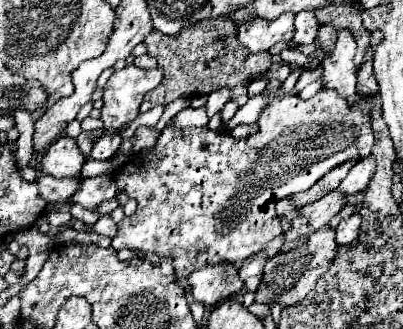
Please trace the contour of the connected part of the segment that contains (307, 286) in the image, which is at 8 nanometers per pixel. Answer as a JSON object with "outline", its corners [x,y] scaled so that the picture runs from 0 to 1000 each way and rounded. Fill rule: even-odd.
{"outline":[[[695,605],[685,617],[685,647],[720,653],[725,696],[705,708],[700,763],[660,799],[655,842],[635,884],[630,915],[635,921],[690,921],[690,927],[710,933],[710,927],[734,927],[739,915],[749,915],[779,878],[789,848],[814,824],[814,812],[824,805],[824,787],[829,787],[829,769],[834,769],[834,733],[829,733],[829,702],[819,696],[819,684],[809,684],[789,702],[764,696],[759,672],[744,653],[734,653],[739,635],[715,605]]]}

